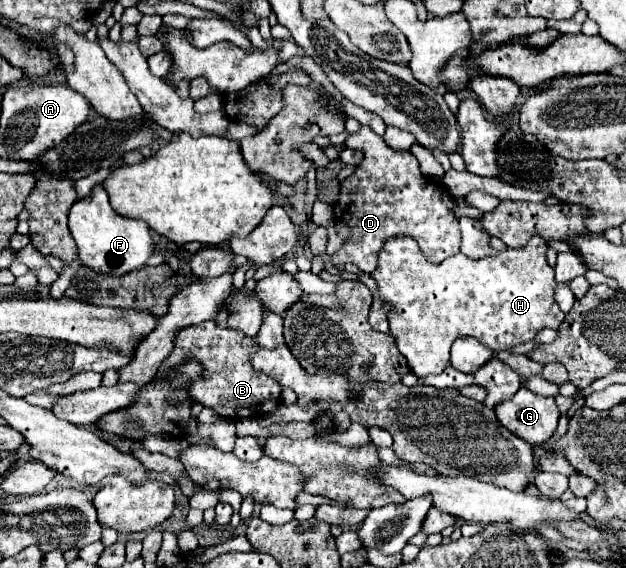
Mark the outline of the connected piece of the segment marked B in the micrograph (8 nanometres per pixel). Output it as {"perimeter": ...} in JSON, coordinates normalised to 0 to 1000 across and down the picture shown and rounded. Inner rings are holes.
{"perimeter":[[[326,565],[319,572],[297,576],[284,583],[281,607],[272,629],[259,639],[249,664],[268,667],[268,657],[278,643],[291,643],[297,629],[316,632],[329,657],[316,671],[310,671],[300,685],[307,706],[323,710],[332,720],[342,720],[351,734],[364,741],[380,741],[387,734],[412,734],[447,717],[450,681],[428,660],[403,650],[403,625],[409,614],[409,600],[390,593],[383,583],[371,583],[364,576],[351,576],[345,565]]]}

